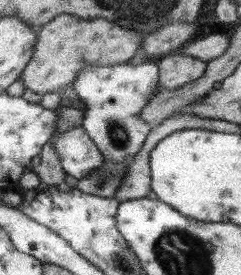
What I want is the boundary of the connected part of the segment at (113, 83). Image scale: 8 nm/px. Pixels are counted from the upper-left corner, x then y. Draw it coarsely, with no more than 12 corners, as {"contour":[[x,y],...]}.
{"contour":[[157,60],[87,65],[72,82],[105,159],[131,161],[152,129]]}

